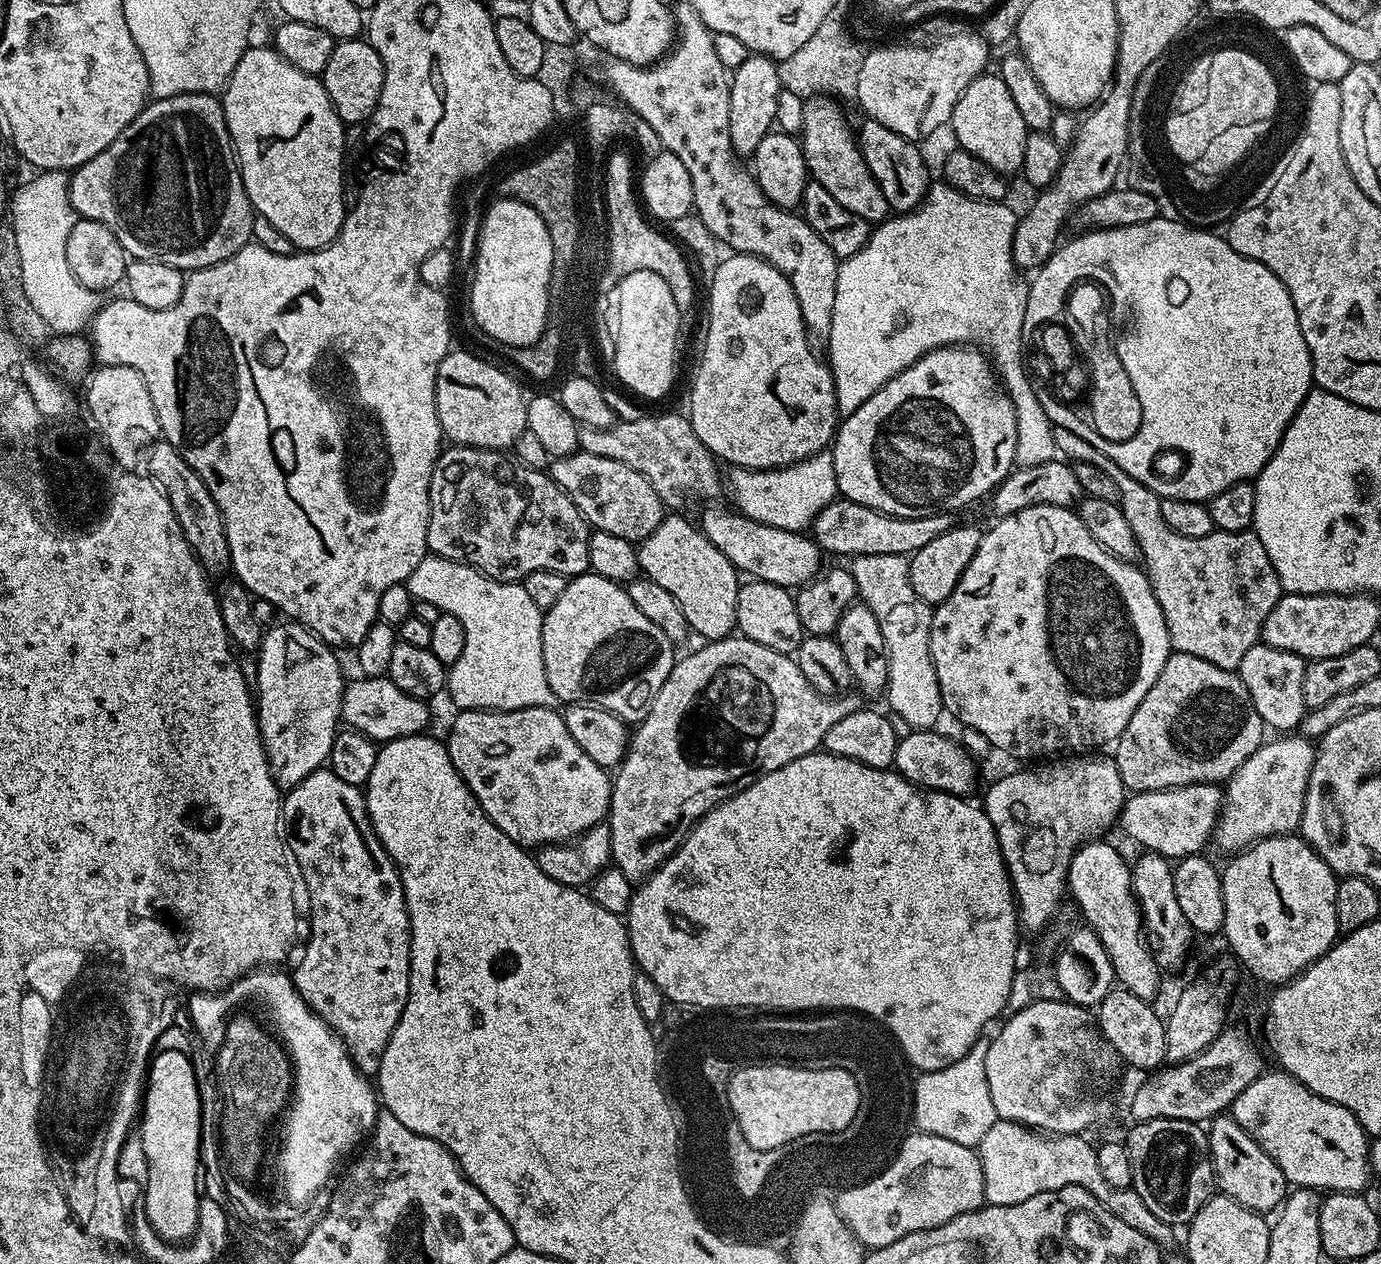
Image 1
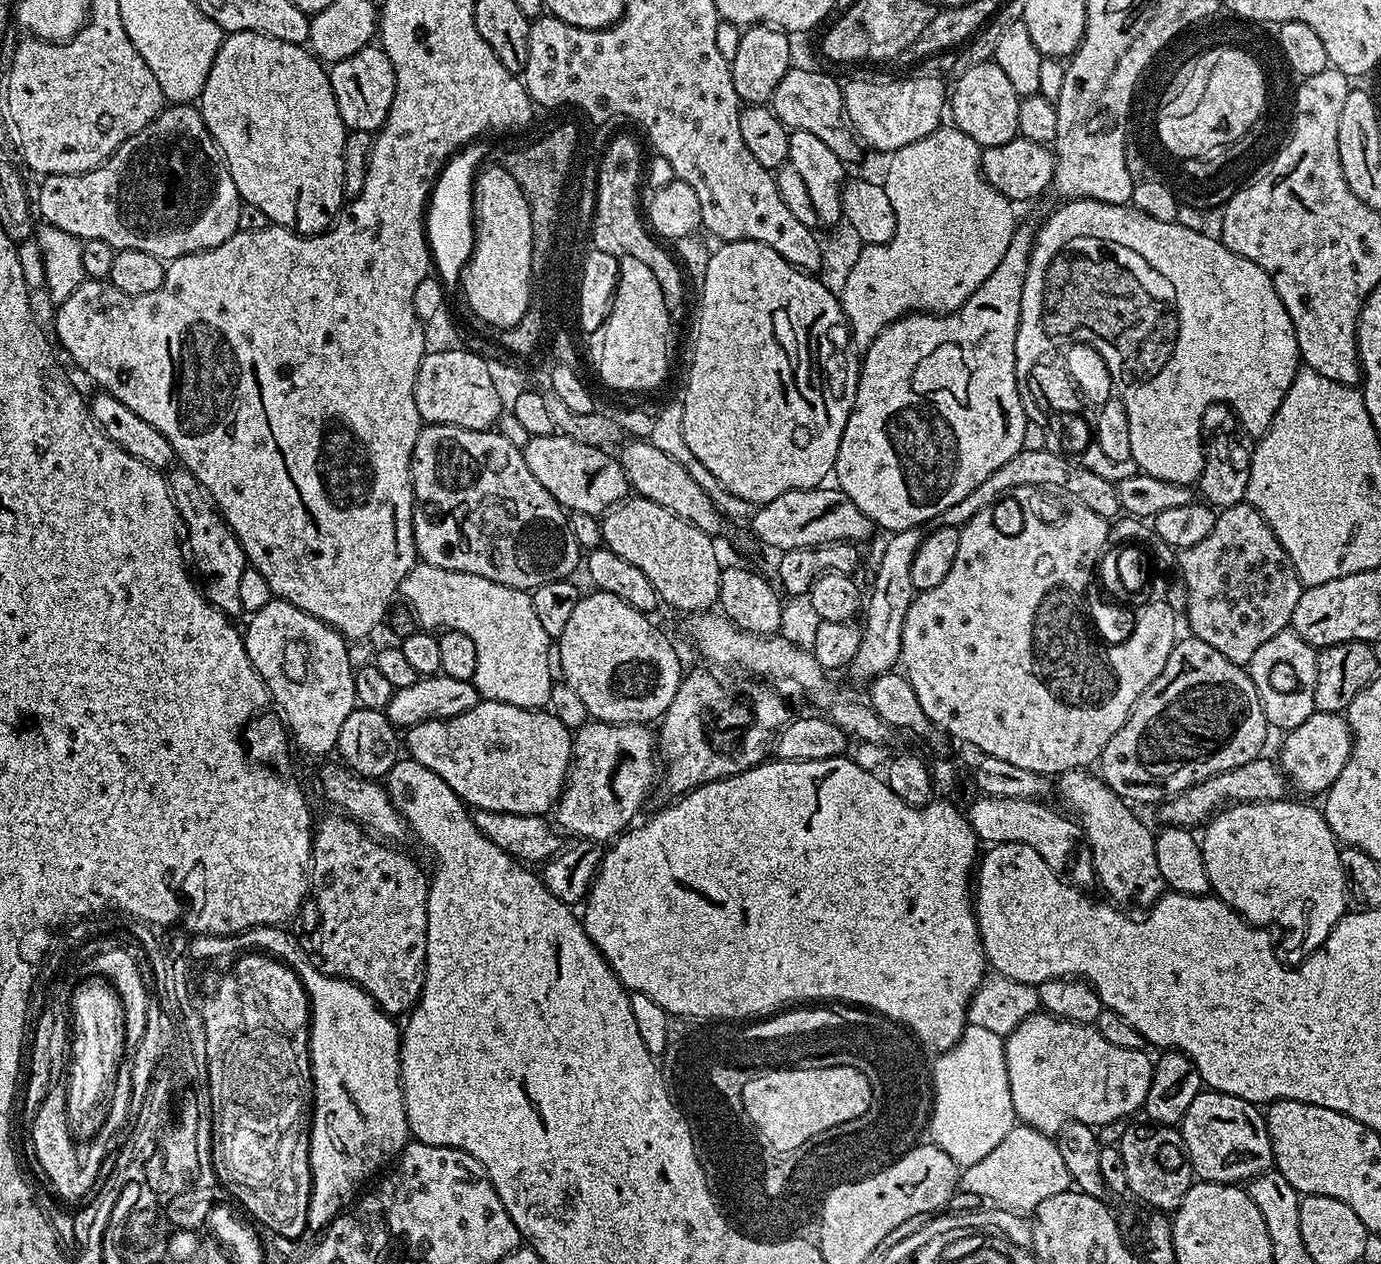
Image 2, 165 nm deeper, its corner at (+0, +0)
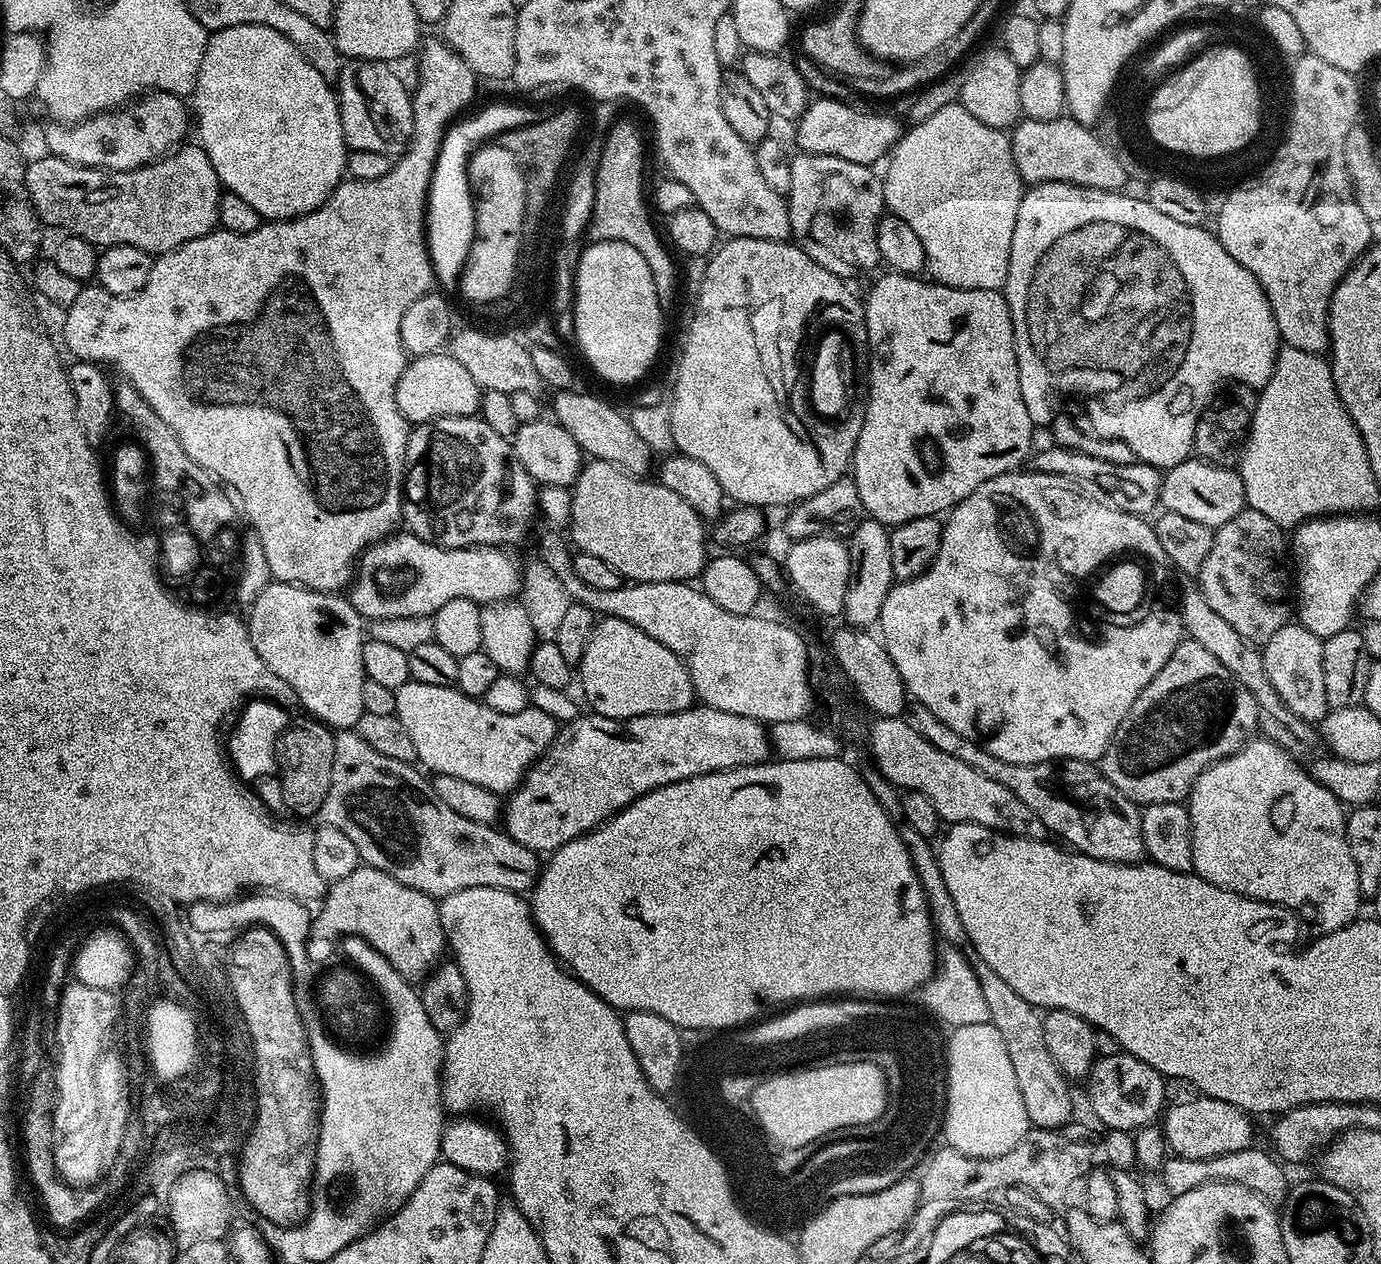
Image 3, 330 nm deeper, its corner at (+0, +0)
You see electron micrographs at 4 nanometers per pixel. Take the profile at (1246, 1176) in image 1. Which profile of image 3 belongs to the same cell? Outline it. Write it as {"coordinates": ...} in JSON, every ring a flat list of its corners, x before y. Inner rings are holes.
{"coordinates":[[1203,1094,1195,1098,1197,1100,1184,1100,1172,1109,1169,1107,1163,1113,1164,1141,1173,1157,1209,1160,1218,1154,1234,1154,1234,1150,1253,1147,1253,1117,1249,1113,1243,1112,1238,1106,1230,1106,1230,1102,1215,1100]]}

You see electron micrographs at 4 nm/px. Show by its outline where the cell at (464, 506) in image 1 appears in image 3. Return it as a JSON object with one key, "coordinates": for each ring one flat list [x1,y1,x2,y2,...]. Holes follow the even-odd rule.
{"coordinates":[[479,415,439,416,408,433,402,520,407,531,443,548,504,548,516,544,538,516,536,481,516,461,509,437,490,430]]}

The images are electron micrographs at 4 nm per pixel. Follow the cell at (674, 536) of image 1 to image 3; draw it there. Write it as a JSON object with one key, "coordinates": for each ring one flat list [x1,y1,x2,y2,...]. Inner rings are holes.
{"coordinates":[[589,459,584,467,580,469,580,476,575,484,571,487,572,501,574,502,574,510,572,511,572,522,570,525,570,540,573,545,577,544,577,549,586,554,594,554,594,558,602,558,602,562,606,562,615,570,625,581,635,583,674,583,676,581,692,582,696,576,699,577,704,571,704,565,709,559,710,552,704,549,704,540,706,544,706,527,705,521,699,514,687,504,682,502,682,498,678,498,678,494,674,494,670,490,666,490,666,486,662,486,652,478,637,478,628,475,622,468,617,468,615,464,606,462,605,460]]}

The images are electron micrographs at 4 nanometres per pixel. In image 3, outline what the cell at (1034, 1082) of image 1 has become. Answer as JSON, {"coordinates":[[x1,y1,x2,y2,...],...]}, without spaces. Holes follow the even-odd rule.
{"coordinates":[[1125,1052,1099,1057,1089,1072,1087,1084,1094,1114,1104,1124,1103,1127,1110,1130,1134,1132,1147,1127,1155,1121,1155,1117,1157,1119,1161,1115,1165,1107,1165,1077,1146,1062]]}

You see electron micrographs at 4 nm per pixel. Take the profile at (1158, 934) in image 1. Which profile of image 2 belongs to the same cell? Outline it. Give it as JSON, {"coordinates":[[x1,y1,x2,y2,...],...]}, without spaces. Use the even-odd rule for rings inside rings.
{"coordinates":[[1077,770,1074,772,1061,772,1058,777,1058,792,1064,799,1064,804,1071,813,1074,813,1081,830,1088,839,1088,849,1092,851,1092,861,1096,871,1098,884,1104,887,1104,892,1109,901,1117,906,1123,906,1128,910,1140,908,1147,910,1164,895,1166,885,1158,870,1158,854,1156,853,1156,838,1153,829,1148,829,1134,813,1131,812,1129,805,1114,790,1110,790,1099,775,1093,774,1088,770]]}

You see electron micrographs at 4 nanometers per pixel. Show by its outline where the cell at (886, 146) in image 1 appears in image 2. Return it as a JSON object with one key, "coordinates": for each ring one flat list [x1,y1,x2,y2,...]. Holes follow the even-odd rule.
{"coordinates":[[789,68,774,90,770,107,785,128,810,130,810,134,818,134,818,138,822,138,822,142,826,142,826,146,830,146,830,150,834,150,840,160,851,162,859,158,862,144,844,114,844,89,841,81,827,76,823,70]]}

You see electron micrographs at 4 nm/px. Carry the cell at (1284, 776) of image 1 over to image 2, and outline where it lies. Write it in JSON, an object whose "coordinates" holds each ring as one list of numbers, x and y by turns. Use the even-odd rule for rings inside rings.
{"coordinates":[[1315,711,1310,718,1306,718,1306,722,1302,722,1302,726,1291,729,1285,736,1288,737,1284,740,1284,749,1281,750,1280,756,1278,755,1278,763,1281,773,1290,781,1291,787,1293,784,1300,792,1327,793,1334,778,1338,778,1338,774,1342,774,1342,766,1346,766,1346,762,1350,758,1352,731,1348,728,1347,719,1338,712]]}

